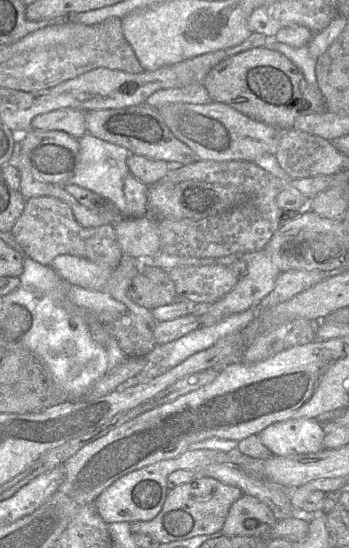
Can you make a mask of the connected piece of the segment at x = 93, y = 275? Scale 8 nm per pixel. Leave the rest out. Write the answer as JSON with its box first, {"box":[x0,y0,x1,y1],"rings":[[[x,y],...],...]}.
{"box":[51,254,153,320],"rings":[[[62,254],[53,260],[51,267],[64,281],[67,281],[69,284],[76,285],[84,289],[106,292],[115,300],[123,303],[130,312],[136,315],[141,315],[148,320],[152,319],[153,316],[151,310],[135,303],[129,296],[129,289],[132,281],[141,269],[141,262],[137,258],[123,254],[118,267],[111,272],[110,269],[104,268],[85,258]]]}

